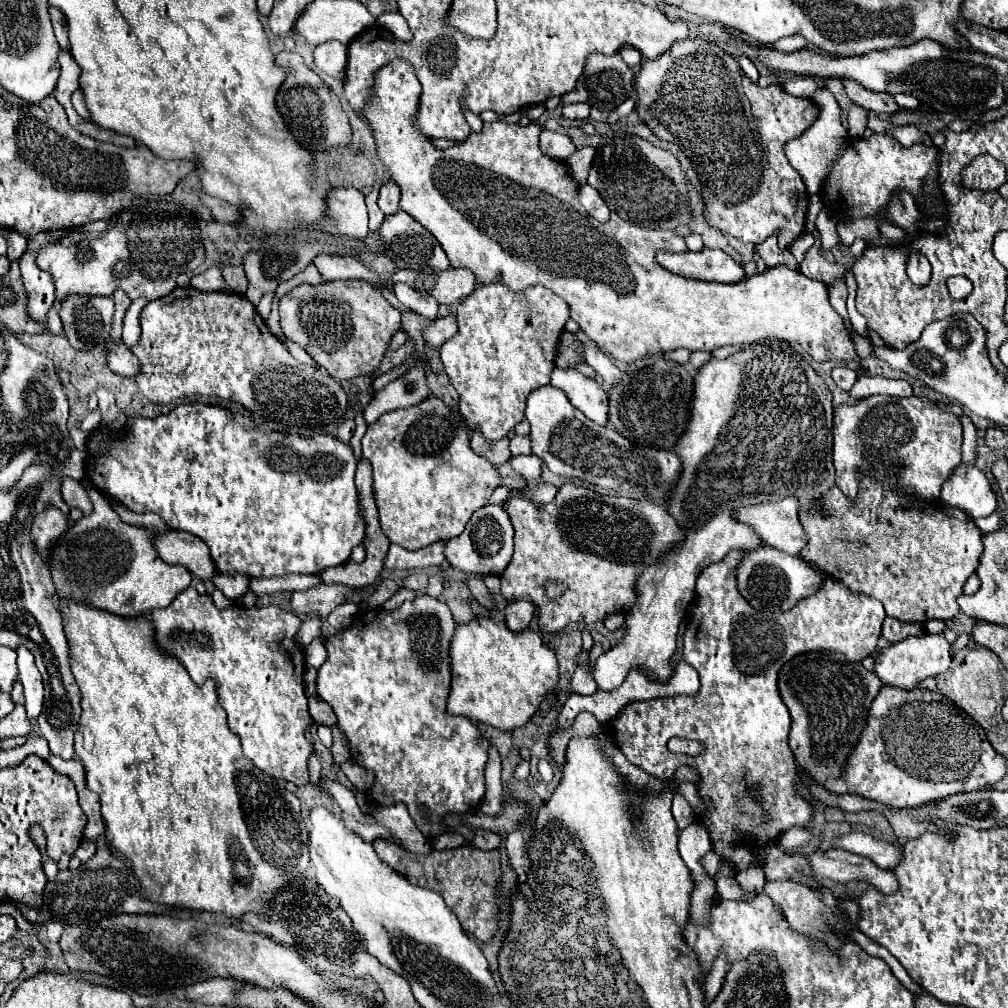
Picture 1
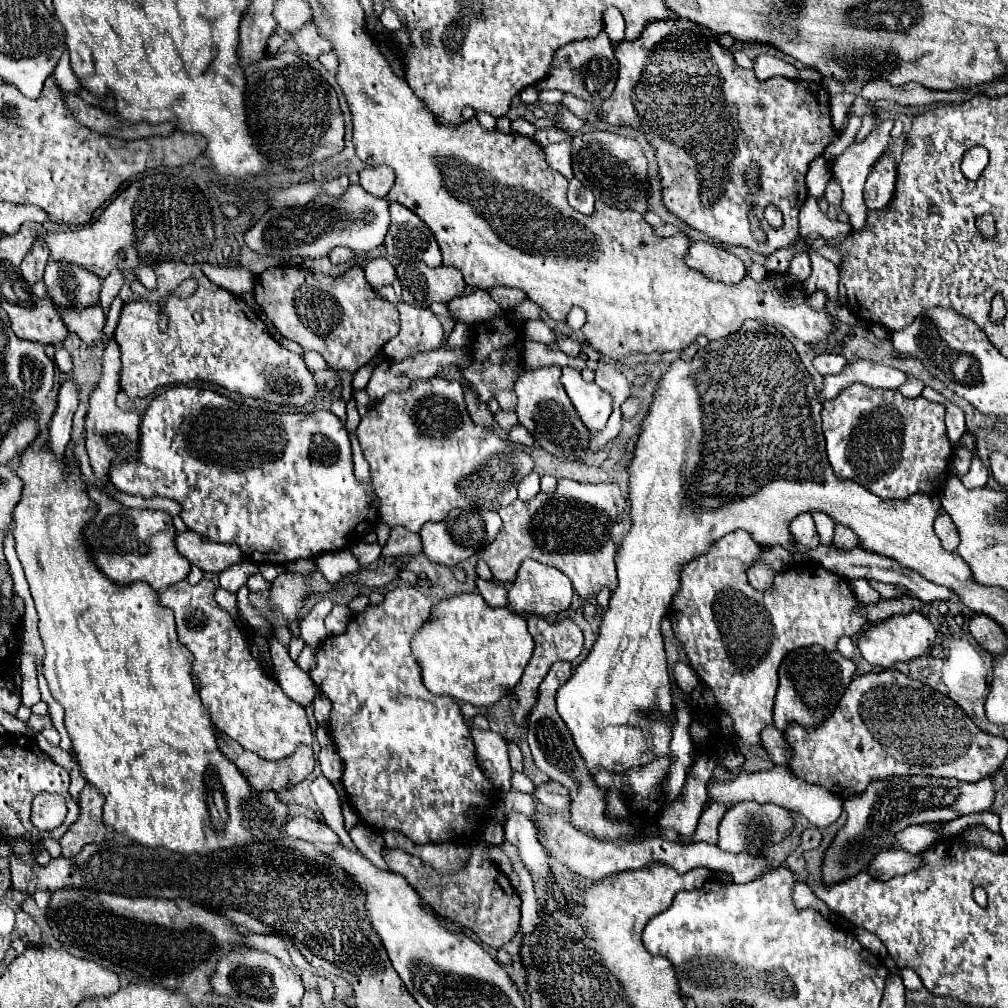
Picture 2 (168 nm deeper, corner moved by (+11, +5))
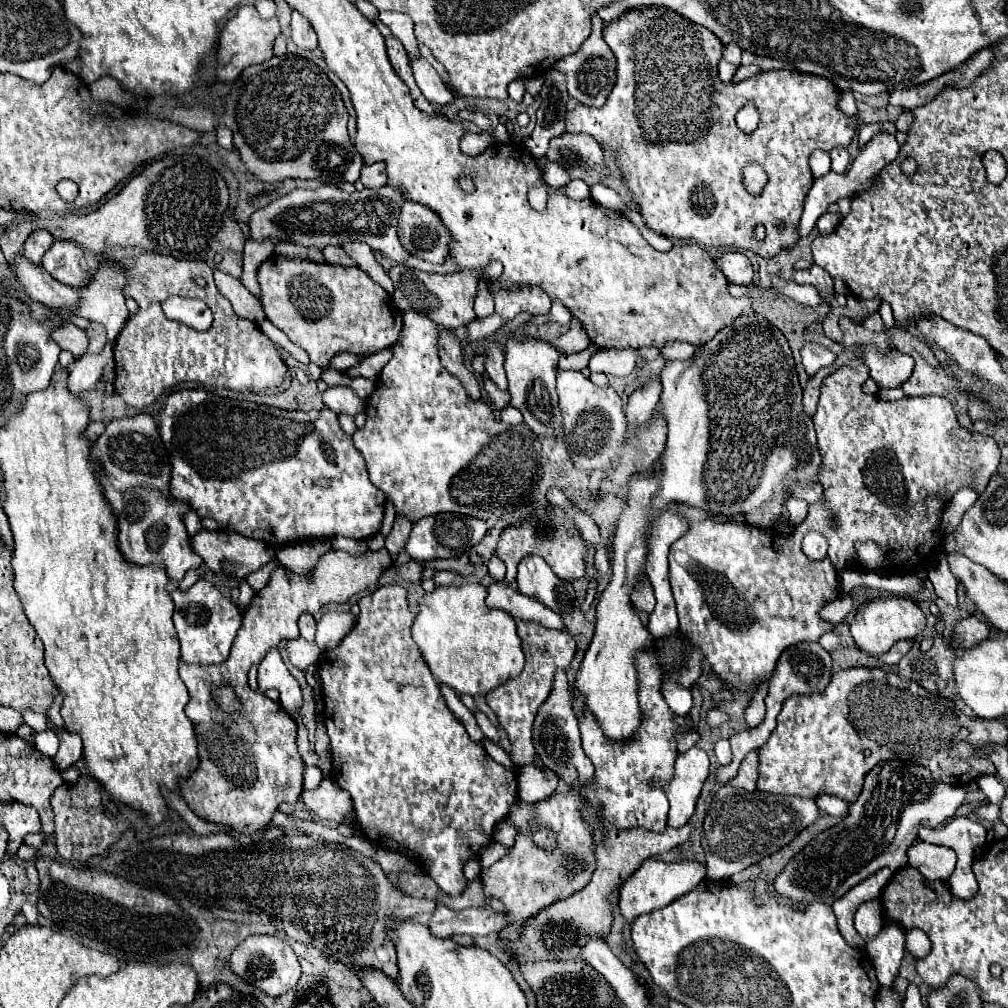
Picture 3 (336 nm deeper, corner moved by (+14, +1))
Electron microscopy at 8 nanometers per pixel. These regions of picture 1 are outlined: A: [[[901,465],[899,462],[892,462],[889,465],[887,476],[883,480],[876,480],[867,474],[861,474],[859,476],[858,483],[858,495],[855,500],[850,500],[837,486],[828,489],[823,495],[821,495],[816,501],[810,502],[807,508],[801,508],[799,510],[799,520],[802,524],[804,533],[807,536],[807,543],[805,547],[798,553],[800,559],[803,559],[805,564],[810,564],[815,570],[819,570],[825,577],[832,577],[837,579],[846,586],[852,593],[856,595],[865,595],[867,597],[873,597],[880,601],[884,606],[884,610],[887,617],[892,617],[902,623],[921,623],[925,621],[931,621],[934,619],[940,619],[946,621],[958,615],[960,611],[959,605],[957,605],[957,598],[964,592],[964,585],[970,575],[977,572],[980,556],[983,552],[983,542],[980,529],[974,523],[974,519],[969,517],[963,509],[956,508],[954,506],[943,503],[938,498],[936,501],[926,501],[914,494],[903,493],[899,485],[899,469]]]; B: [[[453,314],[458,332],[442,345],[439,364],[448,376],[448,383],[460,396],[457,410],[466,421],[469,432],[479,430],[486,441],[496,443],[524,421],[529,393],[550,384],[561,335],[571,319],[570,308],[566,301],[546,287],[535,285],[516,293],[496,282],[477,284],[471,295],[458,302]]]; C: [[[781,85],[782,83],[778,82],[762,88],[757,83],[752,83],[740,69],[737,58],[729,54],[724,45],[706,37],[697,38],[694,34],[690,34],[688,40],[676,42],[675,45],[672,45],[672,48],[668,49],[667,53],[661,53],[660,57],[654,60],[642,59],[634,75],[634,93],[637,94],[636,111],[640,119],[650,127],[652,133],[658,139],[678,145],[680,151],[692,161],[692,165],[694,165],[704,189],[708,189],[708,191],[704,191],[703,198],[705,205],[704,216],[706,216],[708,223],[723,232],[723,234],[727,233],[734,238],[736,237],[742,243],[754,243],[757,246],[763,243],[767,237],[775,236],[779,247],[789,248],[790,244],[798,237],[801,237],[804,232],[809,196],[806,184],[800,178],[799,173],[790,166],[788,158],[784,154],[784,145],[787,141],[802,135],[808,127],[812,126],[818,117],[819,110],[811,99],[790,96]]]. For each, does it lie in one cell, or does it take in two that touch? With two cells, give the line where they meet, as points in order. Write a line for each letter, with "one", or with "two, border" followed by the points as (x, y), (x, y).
A: one
B: one
C: one

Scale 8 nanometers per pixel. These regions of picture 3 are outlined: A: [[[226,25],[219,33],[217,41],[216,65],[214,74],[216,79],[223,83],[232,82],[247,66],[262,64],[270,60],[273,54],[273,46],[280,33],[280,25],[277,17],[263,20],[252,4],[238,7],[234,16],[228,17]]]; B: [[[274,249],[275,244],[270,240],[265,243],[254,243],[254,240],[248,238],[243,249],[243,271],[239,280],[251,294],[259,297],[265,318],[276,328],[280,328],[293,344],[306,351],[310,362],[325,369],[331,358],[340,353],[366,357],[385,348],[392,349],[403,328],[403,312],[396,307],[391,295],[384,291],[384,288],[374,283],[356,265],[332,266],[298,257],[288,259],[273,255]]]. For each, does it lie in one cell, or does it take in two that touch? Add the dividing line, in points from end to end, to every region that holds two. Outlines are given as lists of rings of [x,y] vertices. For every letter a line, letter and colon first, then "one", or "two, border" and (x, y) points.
A: one
B: two, border (272, 254), (257, 269), (256, 280), (259, 296)

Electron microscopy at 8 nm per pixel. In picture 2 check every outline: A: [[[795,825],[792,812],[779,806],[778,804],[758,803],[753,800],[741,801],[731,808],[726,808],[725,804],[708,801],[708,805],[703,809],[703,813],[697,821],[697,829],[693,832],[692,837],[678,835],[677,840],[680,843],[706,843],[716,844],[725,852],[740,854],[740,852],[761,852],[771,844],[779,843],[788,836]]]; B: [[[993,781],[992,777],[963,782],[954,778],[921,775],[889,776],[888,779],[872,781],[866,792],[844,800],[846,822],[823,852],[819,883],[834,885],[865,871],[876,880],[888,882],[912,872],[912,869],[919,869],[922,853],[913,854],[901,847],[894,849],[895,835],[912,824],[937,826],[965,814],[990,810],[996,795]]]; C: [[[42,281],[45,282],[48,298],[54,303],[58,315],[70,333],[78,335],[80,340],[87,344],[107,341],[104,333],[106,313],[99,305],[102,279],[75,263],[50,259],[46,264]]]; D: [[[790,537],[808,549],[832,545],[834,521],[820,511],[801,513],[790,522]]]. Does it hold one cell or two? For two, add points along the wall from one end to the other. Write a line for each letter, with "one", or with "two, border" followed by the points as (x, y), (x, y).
A: two, border (728, 808), (718, 823), (716, 845)
B: two, border (892, 848), (878, 852), (869, 862), (867, 870)
C: two, border (98, 303), (92, 306), (54, 305)
D: two, border (810, 512), (816, 528), (820, 544)

